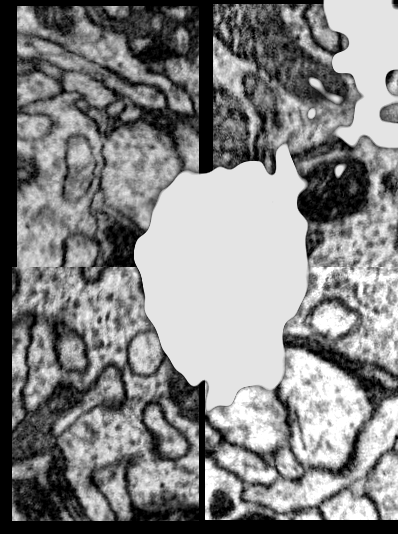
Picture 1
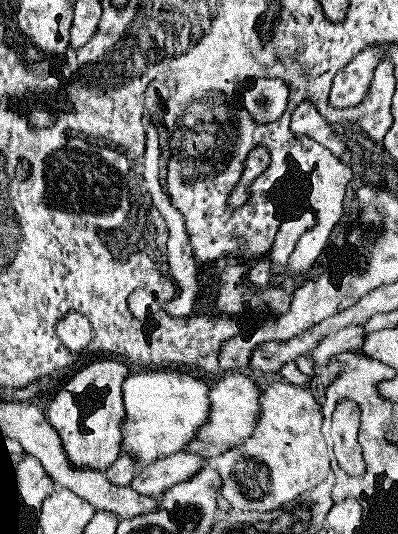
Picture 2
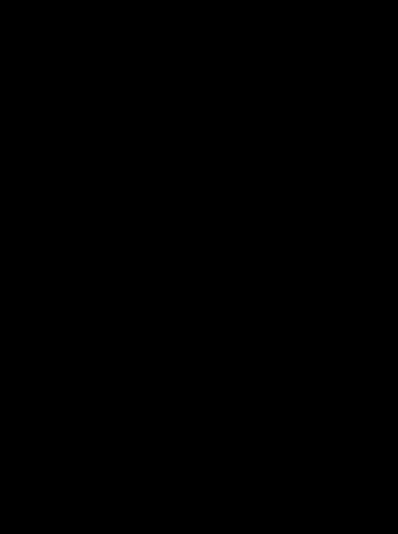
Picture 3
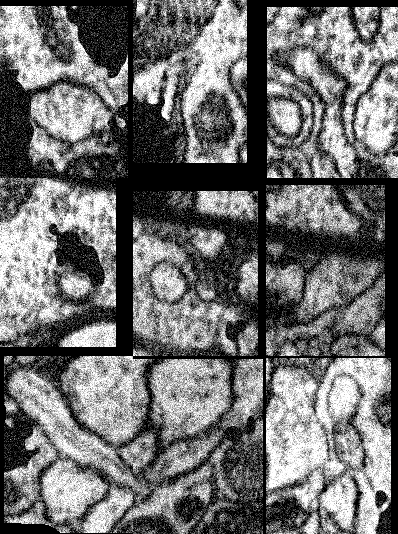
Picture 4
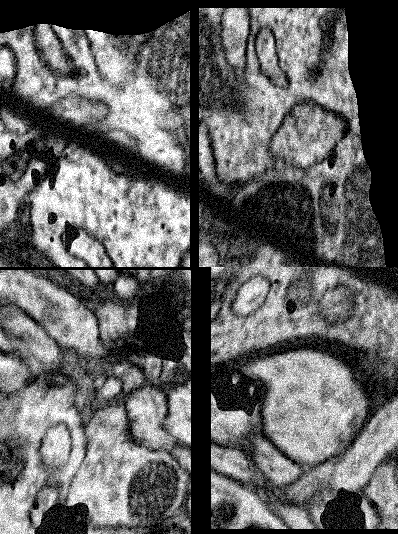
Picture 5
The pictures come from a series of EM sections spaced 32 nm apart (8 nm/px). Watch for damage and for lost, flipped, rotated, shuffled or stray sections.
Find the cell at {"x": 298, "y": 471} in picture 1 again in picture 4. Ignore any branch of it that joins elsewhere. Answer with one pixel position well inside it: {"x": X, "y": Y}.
{"x": 140, "y": 451}

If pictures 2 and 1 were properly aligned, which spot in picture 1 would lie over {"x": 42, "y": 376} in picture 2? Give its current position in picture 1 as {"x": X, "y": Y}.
{"x": 374, "y": 367}

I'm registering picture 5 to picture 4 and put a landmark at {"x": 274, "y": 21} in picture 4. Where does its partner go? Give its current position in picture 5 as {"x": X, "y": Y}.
{"x": 101, "y": 75}

